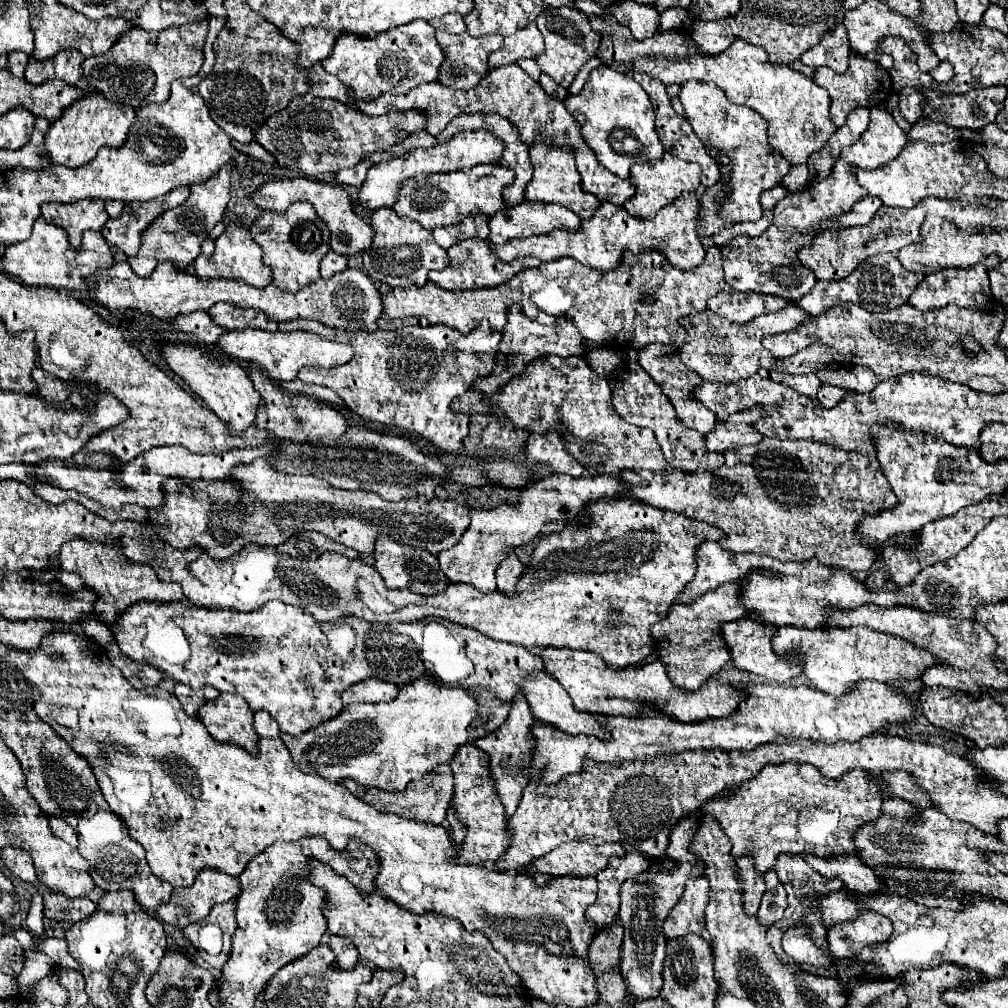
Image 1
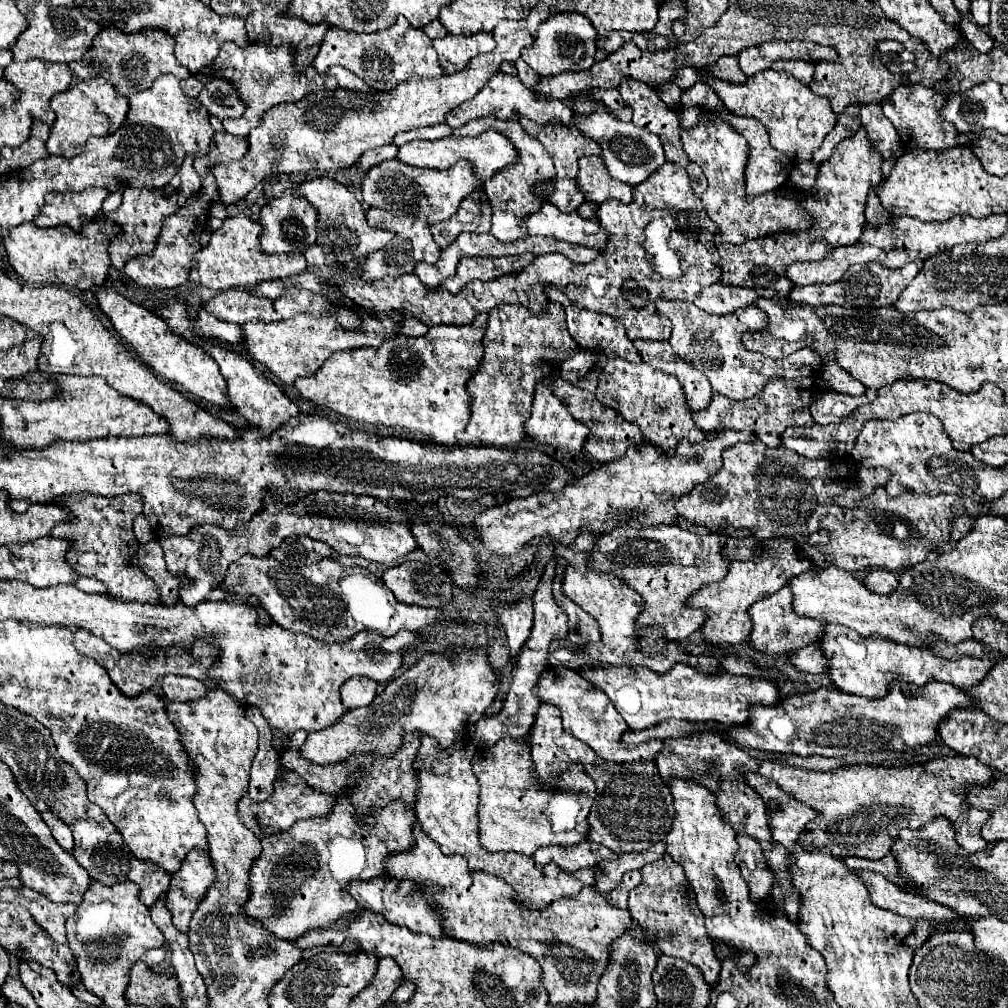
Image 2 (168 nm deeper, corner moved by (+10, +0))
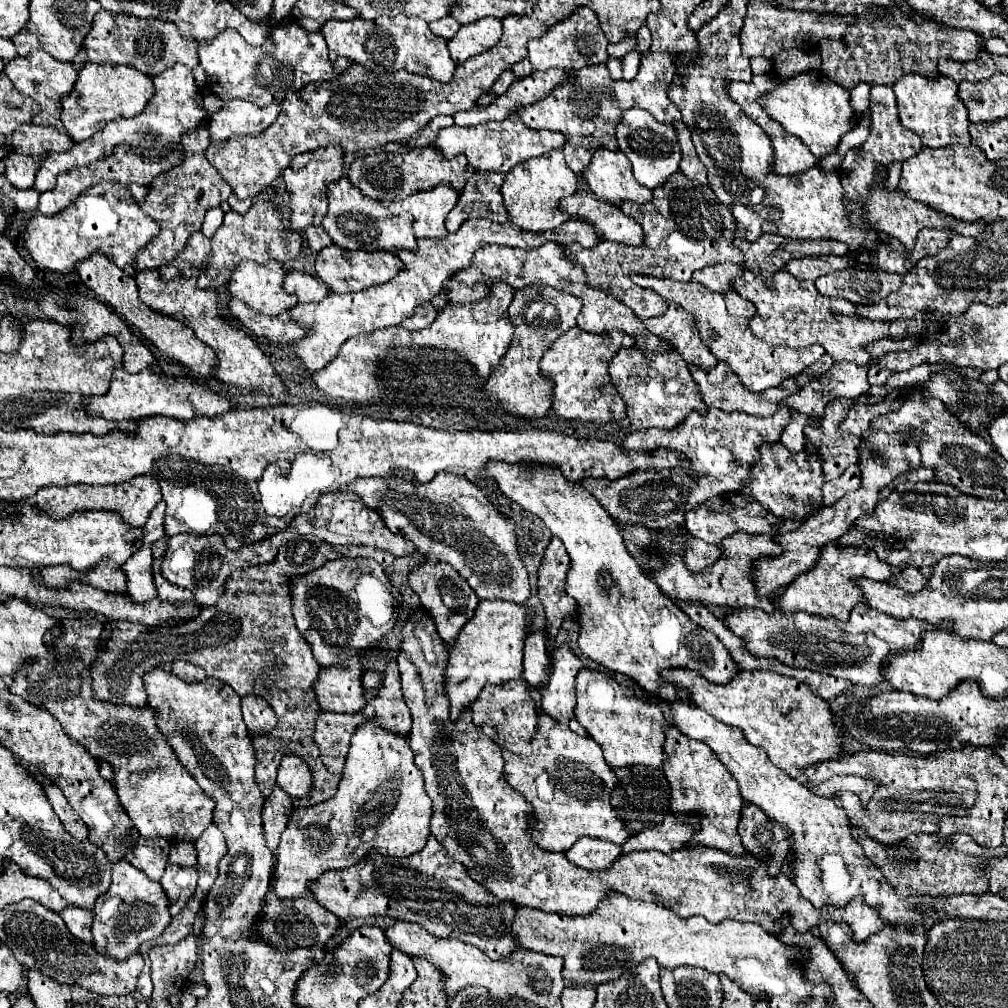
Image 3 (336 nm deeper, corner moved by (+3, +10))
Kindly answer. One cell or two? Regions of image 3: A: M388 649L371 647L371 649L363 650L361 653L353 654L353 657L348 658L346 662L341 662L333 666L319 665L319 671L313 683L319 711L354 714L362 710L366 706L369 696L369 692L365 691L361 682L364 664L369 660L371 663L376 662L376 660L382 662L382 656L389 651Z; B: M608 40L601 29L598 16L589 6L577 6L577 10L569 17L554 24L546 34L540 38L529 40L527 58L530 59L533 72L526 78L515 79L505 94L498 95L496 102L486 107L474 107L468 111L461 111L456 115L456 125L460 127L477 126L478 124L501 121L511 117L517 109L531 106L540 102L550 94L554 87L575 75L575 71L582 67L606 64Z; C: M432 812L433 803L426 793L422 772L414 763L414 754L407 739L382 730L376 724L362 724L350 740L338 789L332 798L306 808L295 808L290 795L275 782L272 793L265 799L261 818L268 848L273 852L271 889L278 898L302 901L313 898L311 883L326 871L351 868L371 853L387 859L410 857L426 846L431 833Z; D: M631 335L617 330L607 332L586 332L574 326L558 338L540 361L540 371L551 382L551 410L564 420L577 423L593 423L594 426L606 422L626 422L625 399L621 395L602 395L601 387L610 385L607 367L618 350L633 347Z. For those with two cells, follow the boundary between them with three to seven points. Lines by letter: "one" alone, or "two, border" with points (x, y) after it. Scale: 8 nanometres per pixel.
A: one
B: two, border (533, 71), (554, 67), (574, 71)
C: two, border (293, 807), (280, 834), (279, 841), (275, 847), (275, 853)
D: one

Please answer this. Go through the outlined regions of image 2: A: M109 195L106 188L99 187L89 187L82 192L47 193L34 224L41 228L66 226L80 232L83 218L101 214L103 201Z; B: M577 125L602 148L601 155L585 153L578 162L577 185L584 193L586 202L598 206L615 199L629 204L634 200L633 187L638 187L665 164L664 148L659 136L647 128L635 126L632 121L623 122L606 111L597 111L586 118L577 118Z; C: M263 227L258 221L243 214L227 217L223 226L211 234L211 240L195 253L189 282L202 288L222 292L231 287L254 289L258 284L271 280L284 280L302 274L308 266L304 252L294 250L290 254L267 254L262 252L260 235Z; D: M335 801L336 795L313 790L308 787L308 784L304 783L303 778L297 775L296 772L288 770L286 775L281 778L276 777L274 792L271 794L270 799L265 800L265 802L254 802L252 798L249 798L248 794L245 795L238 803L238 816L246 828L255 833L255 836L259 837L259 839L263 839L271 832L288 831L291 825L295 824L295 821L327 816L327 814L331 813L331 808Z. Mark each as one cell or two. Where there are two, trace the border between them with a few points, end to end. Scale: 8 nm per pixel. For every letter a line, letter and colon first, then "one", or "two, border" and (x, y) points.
A: one
B: two, border (601, 155), (600, 157), (605, 164), (606, 170), (615, 179), (632, 187)
C: one
D: one

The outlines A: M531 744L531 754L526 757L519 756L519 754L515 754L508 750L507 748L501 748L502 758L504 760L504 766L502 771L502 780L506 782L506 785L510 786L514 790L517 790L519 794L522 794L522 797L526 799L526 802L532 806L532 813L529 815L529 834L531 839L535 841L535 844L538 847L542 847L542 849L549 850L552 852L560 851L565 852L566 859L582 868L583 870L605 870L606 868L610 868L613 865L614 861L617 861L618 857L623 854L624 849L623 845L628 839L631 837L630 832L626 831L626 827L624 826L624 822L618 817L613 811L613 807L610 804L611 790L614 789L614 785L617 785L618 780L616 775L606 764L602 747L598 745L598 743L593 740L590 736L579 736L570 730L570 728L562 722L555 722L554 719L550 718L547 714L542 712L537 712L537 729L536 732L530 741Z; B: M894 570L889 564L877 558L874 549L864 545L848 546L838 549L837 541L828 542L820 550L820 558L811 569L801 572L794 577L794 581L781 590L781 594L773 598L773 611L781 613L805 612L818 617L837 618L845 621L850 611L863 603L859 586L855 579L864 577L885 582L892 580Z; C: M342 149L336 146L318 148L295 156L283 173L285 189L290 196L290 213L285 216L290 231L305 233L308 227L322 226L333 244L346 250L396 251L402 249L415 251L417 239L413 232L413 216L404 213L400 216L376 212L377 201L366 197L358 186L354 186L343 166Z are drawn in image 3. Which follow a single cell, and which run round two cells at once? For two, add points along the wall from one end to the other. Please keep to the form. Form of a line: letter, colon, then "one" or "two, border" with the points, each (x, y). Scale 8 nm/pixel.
A: two, border (622, 845), (598, 837), (583, 836), (565, 853)
B: one
C: two, border (345, 173), (326, 186), (328, 204), (321, 220), (321, 225)

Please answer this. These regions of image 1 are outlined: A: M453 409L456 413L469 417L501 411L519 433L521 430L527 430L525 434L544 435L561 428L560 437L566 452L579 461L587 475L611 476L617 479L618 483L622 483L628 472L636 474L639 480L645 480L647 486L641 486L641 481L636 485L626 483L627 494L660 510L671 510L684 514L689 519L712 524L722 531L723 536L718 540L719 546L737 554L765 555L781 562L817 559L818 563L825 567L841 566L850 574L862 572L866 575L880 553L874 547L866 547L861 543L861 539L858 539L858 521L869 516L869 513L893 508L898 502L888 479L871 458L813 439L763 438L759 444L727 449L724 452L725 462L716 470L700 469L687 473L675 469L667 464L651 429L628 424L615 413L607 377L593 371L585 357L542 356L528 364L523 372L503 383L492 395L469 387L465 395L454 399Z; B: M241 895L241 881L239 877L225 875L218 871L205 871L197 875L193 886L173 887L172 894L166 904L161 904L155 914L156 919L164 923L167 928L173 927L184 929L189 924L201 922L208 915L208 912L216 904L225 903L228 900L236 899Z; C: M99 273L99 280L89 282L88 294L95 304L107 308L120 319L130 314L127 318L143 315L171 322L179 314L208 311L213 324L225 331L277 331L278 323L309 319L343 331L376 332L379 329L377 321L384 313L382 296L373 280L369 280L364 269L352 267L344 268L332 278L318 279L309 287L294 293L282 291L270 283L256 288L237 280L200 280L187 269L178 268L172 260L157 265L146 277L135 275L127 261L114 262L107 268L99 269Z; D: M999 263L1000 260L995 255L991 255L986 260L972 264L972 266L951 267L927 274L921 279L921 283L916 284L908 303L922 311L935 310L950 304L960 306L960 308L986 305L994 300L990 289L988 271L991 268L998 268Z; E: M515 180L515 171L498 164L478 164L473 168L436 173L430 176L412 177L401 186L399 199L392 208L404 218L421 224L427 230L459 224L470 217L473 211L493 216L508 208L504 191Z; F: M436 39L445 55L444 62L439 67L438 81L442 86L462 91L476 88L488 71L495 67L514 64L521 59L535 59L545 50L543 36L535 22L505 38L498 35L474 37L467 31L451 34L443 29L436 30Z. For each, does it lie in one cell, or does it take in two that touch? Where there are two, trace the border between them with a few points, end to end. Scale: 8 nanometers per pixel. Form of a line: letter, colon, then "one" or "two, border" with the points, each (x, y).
A: one
B: one
C: two, border (207, 310), (214, 303), (227, 302), (240, 307), (252, 307), (260, 310), (278, 322)
D: one
E: one
F: two, border (504, 38), (501, 46), (488, 57), (488, 67), (490, 69)

